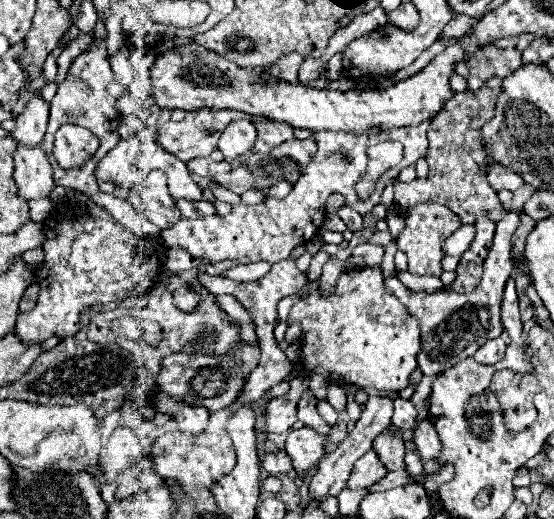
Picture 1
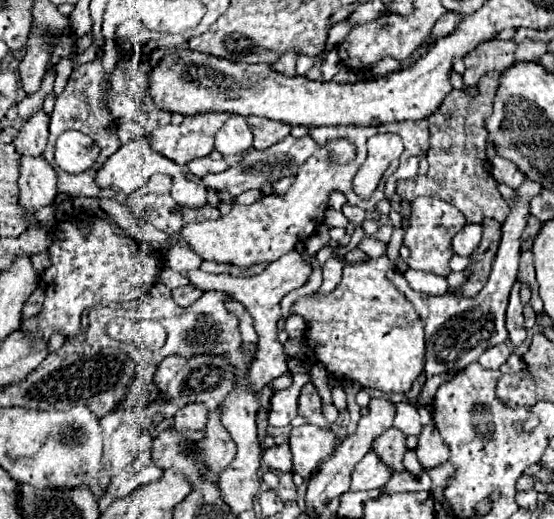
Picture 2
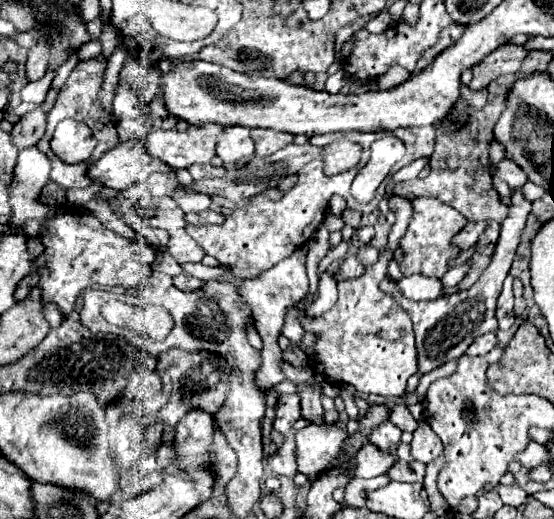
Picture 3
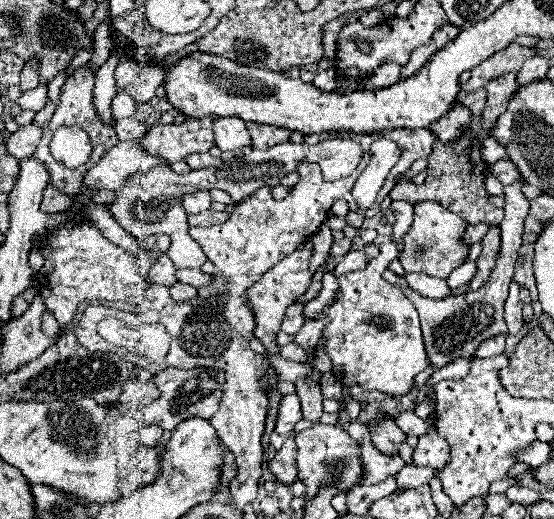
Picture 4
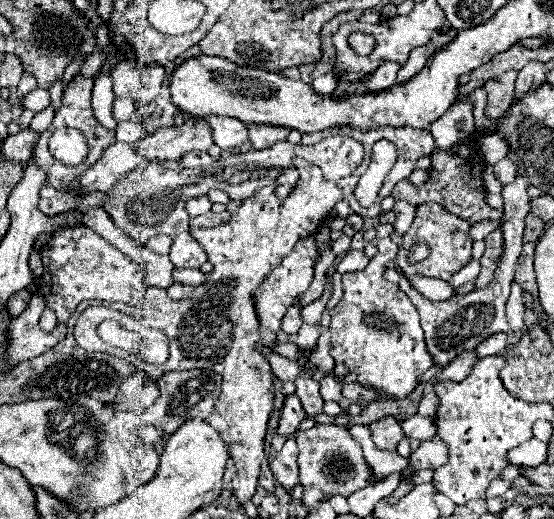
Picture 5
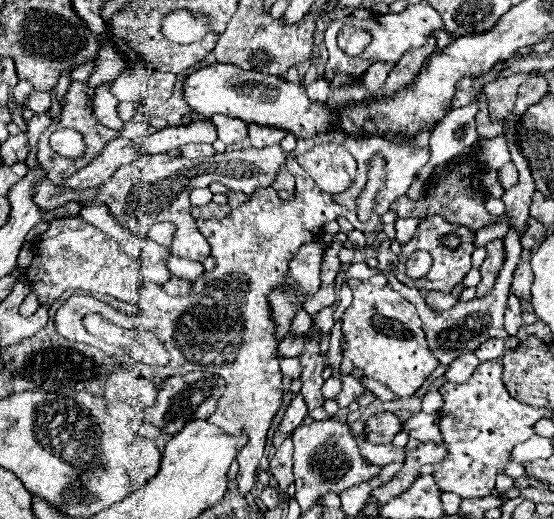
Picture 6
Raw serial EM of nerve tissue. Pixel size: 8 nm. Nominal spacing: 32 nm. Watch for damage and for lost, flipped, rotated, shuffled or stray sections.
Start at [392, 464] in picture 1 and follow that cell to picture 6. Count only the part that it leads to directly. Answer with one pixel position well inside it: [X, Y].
[382, 427]

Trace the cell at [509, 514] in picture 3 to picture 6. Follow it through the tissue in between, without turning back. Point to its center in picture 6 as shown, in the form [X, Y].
[524, 513]

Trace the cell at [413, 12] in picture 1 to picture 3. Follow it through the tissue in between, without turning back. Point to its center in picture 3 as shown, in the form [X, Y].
[411, 15]

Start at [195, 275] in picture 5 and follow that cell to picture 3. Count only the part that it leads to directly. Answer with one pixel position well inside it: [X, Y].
[203, 273]

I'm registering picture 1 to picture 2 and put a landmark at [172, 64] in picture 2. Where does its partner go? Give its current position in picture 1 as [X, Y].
[178, 61]

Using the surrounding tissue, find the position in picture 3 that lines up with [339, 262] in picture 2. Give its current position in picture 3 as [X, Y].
[335, 275]

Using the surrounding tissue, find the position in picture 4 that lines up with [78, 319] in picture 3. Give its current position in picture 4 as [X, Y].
[76, 335]

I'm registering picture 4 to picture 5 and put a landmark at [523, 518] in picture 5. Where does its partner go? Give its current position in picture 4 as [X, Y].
[523, 518]

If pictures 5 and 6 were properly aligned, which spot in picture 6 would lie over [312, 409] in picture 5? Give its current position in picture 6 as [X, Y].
[312, 406]

